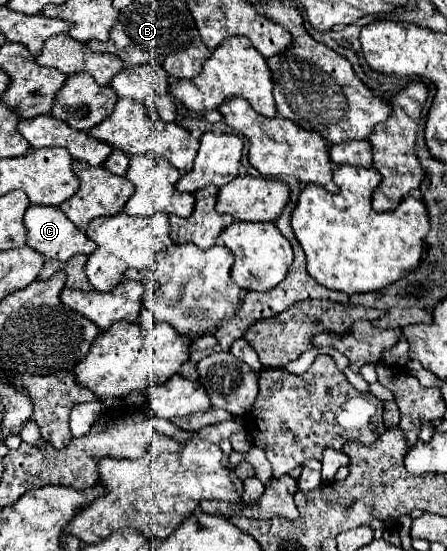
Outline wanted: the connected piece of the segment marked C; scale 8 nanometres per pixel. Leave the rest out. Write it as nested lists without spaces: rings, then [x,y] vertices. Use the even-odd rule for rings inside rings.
[[[31,205],[23,221],[29,233],[29,247],[49,259],[67,261],[75,253],[91,255],[97,249],[95,241],[79,231],[57,207]]]

